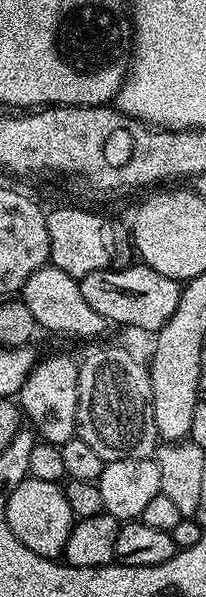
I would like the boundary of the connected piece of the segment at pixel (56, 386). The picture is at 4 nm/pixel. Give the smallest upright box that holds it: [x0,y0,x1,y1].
[18,354,79,446]

